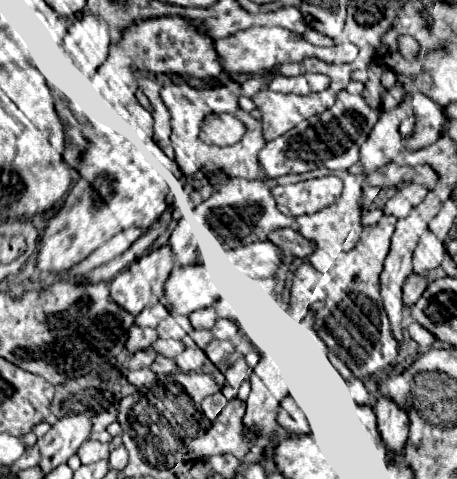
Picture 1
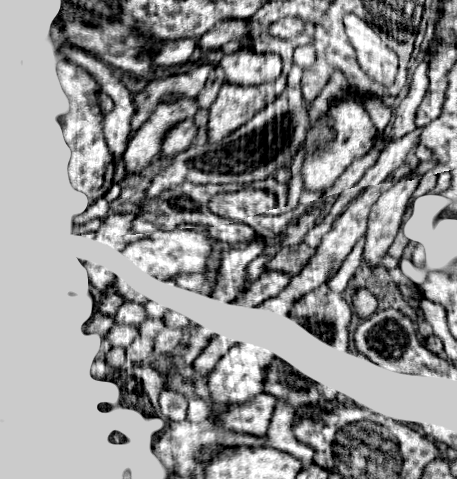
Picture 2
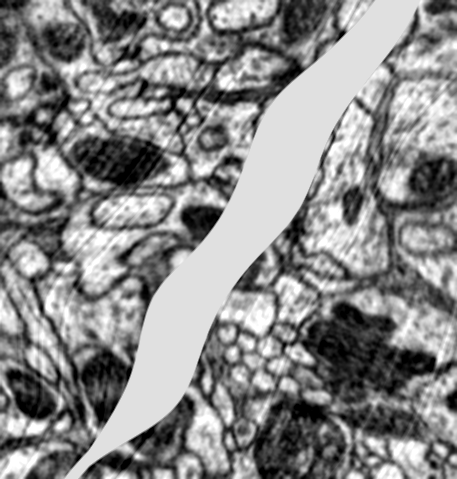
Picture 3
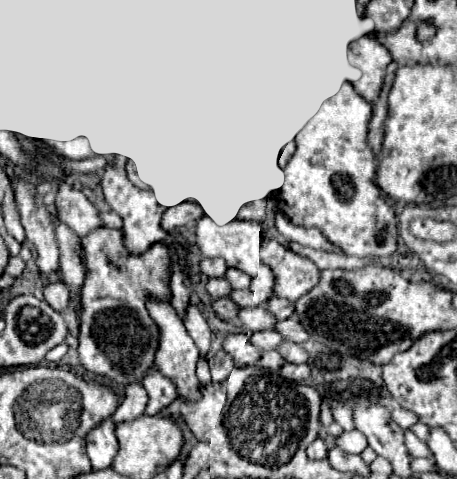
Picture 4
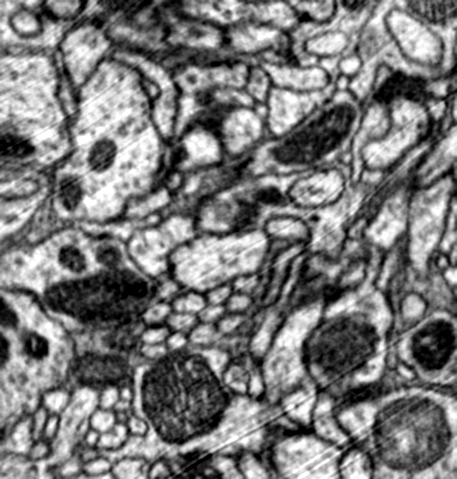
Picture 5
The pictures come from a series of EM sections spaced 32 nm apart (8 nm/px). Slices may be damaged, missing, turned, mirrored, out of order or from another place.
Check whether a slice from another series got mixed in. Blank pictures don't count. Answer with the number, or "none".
none

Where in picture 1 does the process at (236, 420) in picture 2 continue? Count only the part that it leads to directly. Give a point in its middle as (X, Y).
(291, 416)

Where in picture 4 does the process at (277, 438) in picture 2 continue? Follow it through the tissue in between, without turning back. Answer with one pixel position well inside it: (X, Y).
(133, 407)

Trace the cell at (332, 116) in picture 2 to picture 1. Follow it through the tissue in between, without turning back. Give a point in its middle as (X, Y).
(429, 118)

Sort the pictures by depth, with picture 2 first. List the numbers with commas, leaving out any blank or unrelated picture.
2, 5, 4, 3, 1

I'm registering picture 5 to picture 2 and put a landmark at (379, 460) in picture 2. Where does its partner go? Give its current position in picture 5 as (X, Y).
(425, 436)

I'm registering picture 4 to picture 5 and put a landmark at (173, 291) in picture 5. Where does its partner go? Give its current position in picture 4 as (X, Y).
(278, 309)

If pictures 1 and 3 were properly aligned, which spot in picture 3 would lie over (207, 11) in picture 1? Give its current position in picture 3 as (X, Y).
(219, 37)

